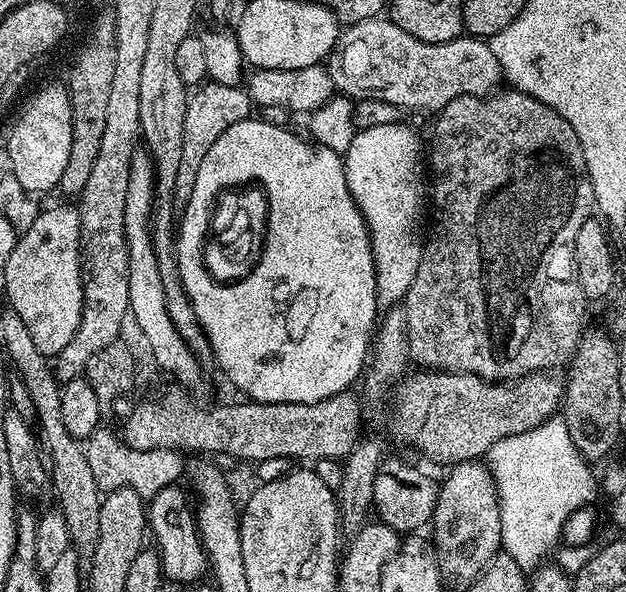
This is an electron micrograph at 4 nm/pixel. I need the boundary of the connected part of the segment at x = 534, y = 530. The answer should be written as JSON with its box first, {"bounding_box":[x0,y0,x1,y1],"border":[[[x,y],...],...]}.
{"bounding_box":[486,417,598,573],"border":[[[563,417],[547,419],[545,423],[526,433],[498,441],[487,453],[486,466],[492,472],[492,480],[496,482],[496,496],[500,498],[500,545],[503,554],[514,557],[514,561],[518,561],[525,573],[535,572],[547,560],[544,558],[547,557],[552,542],[563,536],[569,517],[595,501],[596,491],[598,493],[597,476],[592,476],[592,471],[588,468],[591,467],[589,462],[581,458],[574,441],[570,441],[570,429],[566,429]]]}

